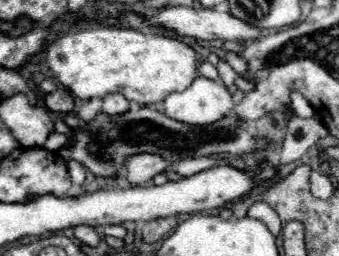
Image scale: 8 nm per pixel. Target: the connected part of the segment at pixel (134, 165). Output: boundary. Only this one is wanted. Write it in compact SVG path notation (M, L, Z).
M134 155L126 163L126 169L128 169L128 181L132 185L144 185L152 181L154 175L162 173L166 169L166 163L158 155Z

